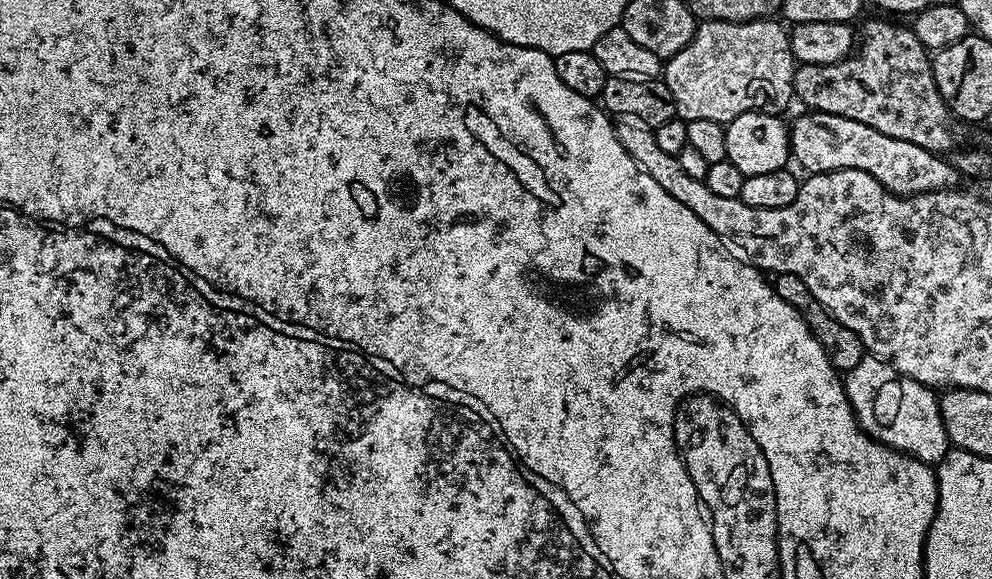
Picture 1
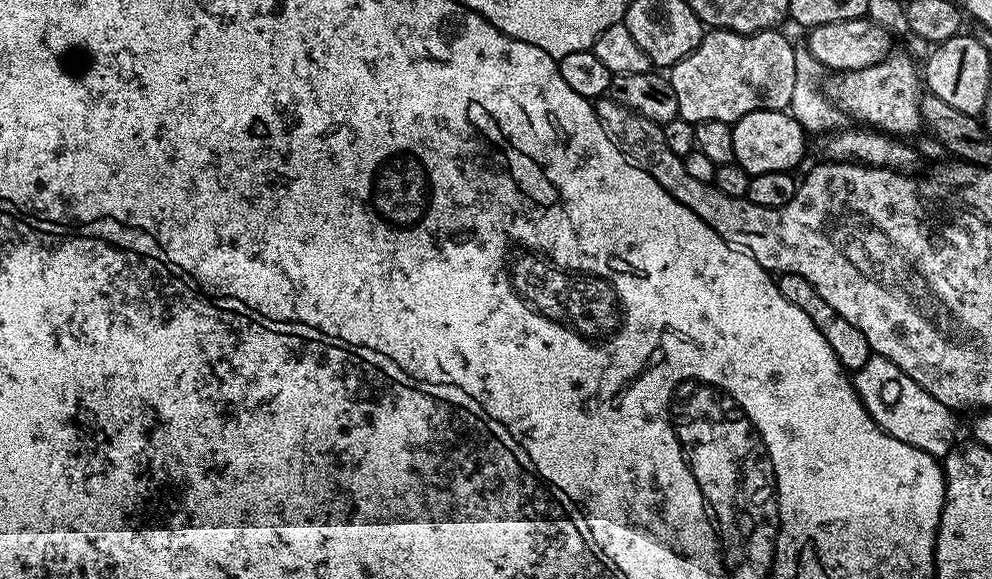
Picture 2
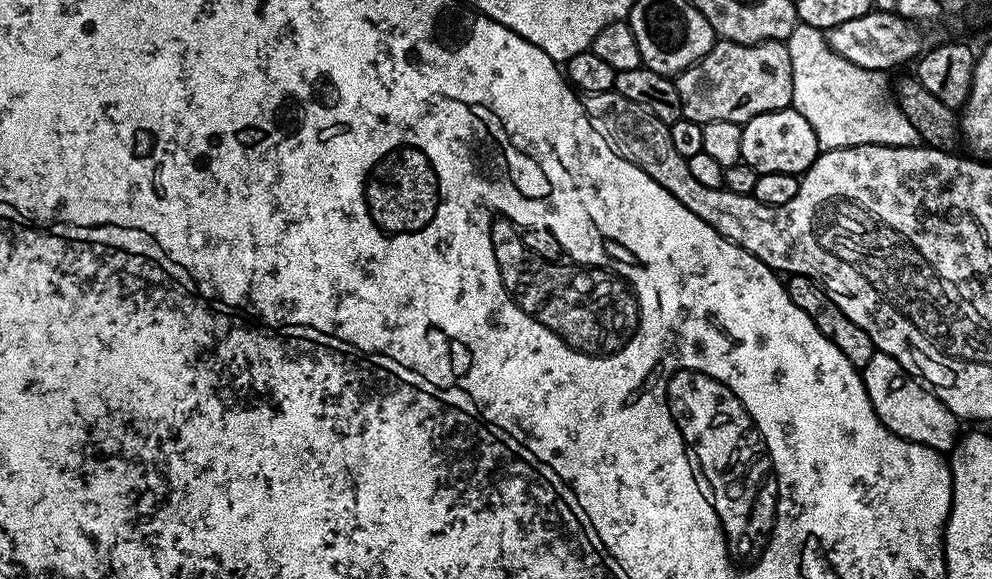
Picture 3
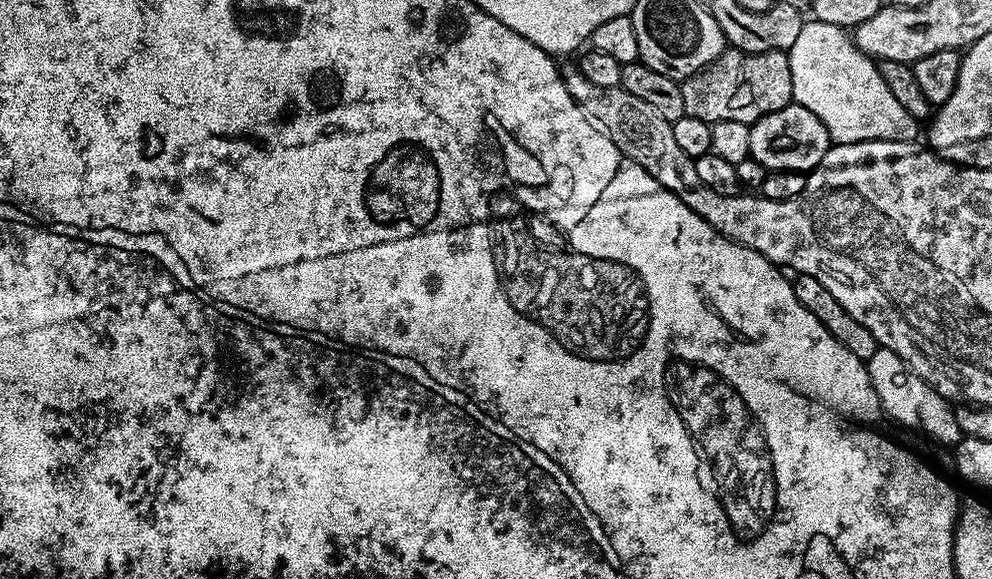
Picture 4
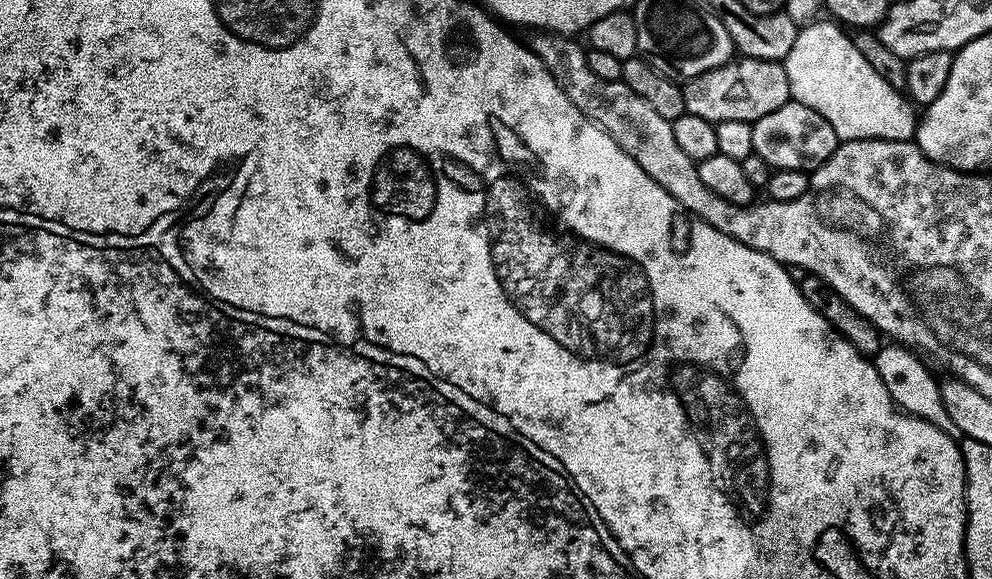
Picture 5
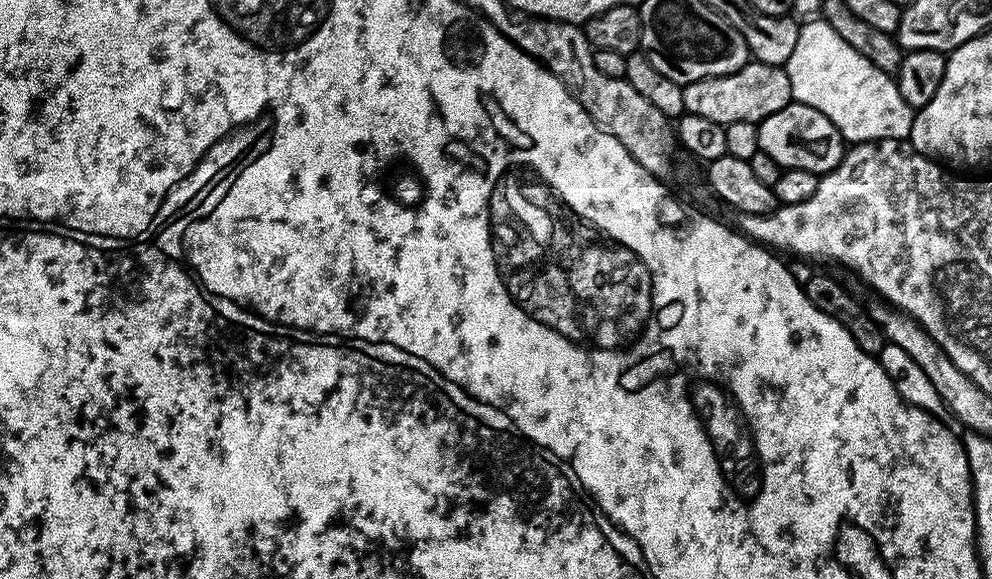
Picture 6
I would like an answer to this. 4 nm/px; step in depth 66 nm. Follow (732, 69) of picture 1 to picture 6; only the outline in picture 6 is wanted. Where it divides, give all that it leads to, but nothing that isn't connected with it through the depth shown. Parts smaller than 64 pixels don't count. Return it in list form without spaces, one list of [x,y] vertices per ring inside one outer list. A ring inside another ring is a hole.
[[[759,62],[743,64],[734,74],[690,82],[683,85],[683,90],[682,102],[685,112],[710,118],[710,122],[723,125],[734,122],[759,125],[760,121],[770,118],[770,114],[778,114],[778,110],[782,110],[794,100],[786,68],[778,64]]]

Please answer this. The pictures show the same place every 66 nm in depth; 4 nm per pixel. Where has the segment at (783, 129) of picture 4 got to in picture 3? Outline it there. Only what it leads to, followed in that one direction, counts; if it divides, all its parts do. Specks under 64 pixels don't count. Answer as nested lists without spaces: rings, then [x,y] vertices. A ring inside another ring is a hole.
[[[791,106],[777,112],[758,114],[742,126],[742,154],[740,158],[755,172],[803,174],[816,161],[821,151],[814,127],[810,126],[810,122]]]

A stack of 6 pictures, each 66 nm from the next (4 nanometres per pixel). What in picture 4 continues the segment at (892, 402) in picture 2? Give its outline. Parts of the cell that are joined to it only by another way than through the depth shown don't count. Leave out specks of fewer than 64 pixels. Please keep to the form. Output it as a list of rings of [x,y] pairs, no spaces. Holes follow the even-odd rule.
[[[877,347],[874,358],[867,362],[870,382],[878,394],[883,415],[892,420],[897,420],[904,428],[913,428],[916,432],[925,432],[932,440],[937,440],[940,444],[949,444],[955,446],[960,443],[962,433],[953,405],[944,399],[938,390],[934,390],[922,379],[913,368],[894,350],[889,348]]]

